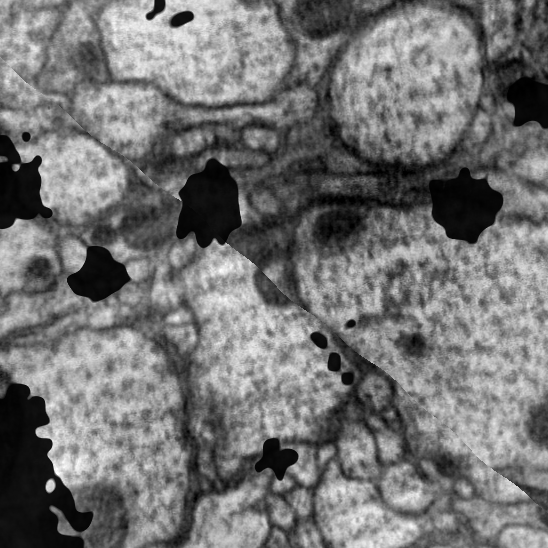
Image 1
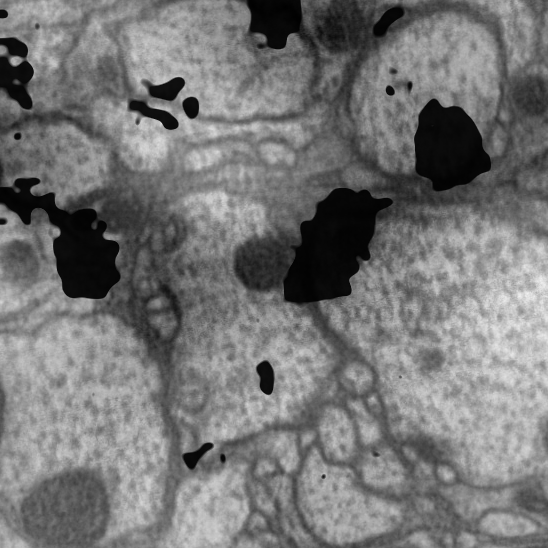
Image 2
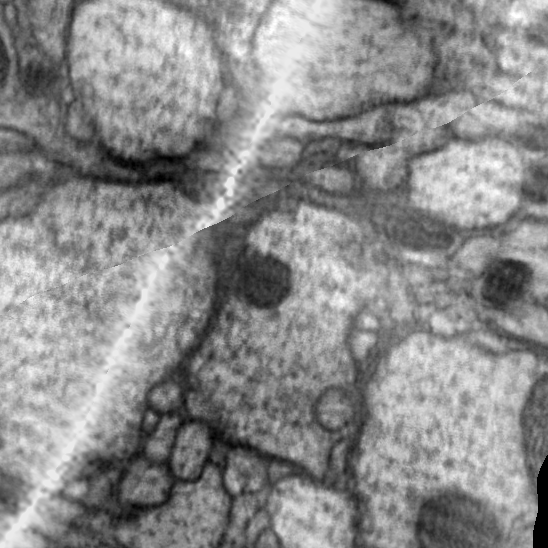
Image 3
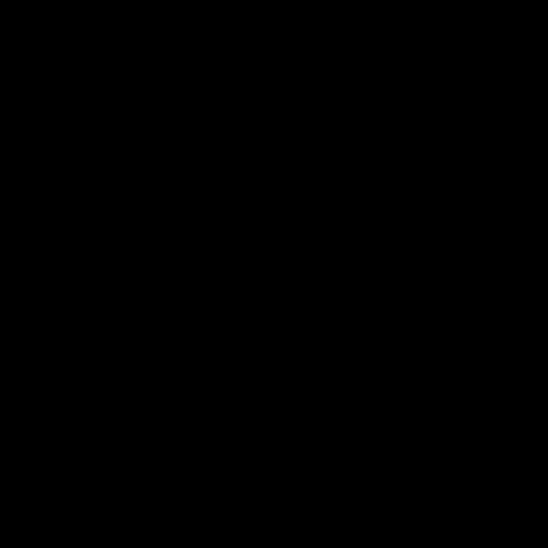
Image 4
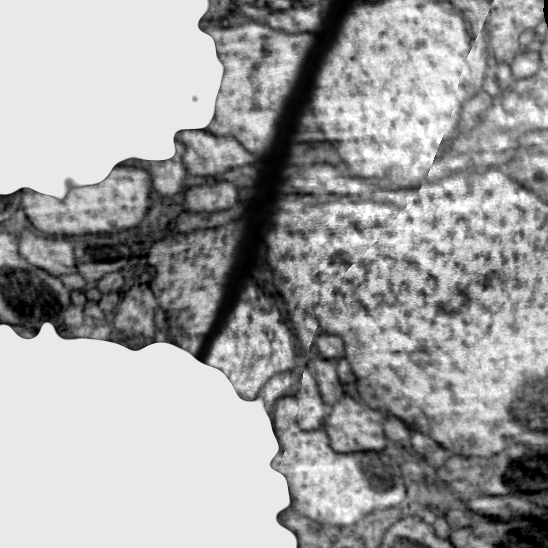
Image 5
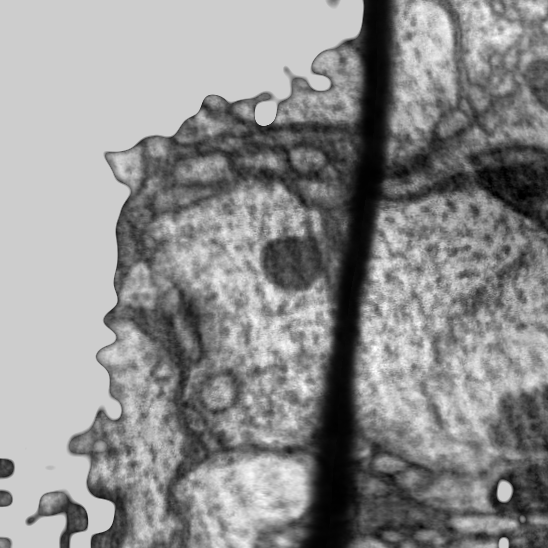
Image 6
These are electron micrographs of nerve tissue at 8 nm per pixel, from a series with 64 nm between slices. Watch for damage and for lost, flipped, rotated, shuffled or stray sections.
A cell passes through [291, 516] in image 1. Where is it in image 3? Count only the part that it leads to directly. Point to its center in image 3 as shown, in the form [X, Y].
[261, 520]

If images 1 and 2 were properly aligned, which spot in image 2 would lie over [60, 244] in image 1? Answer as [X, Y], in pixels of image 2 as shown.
[41, 229]

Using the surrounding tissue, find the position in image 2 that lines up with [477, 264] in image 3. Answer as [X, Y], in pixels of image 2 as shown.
[47, 246]

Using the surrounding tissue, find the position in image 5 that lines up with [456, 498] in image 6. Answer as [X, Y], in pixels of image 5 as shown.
[473, 479]

